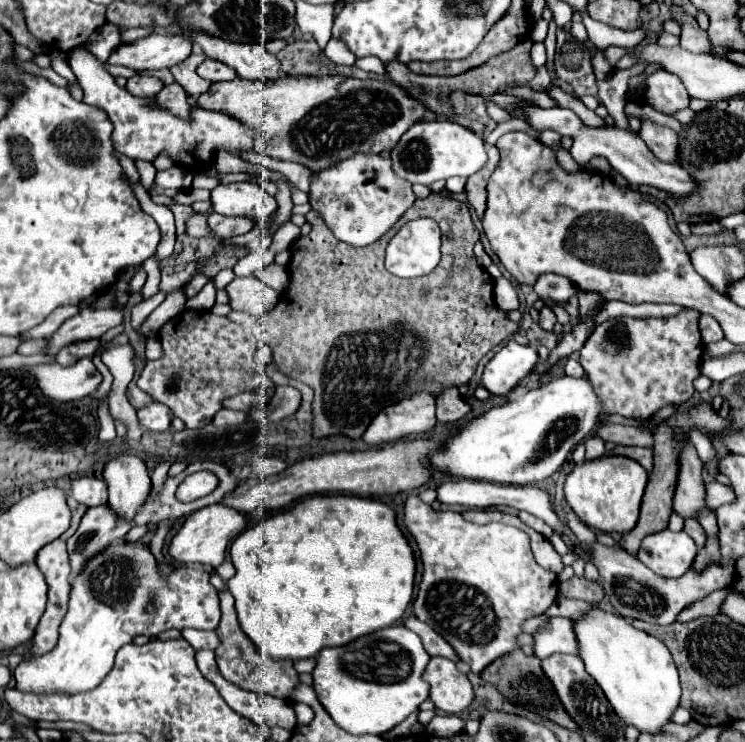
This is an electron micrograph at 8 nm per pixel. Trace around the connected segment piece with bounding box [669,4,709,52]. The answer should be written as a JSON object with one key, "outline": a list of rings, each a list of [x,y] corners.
{"outline":[[[671,6],[671,16],[673,20],[681,26],[681,48],[689,52],[709,52],[709,38],[707,32],[699,28],[695,16],[691,16],[685,8],[681,6]]]}

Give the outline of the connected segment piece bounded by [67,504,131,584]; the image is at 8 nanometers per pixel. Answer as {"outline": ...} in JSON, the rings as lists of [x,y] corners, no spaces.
{"outline":[[[107,504],[89,508],[77,532],[67,540],[67,554],[71,562],[69,582],[73,584],[75,574],[81,572],[89,556],[97,556],[97,552],[103,552],[105,548],[109,548],[109,544],[113,544],[113,540],[123,538],[129,532],[129,528],[131,524],[117,518]]]}

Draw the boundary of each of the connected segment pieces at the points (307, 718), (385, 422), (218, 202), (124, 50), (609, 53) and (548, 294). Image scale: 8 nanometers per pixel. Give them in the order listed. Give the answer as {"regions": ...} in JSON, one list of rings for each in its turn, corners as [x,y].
{"regions":[[[[293,704],[293,708],[295,708],[297,724],[309,724],[313,720],[313,710],[307,704]]],[[[419,390],[413,392],[413,396],[383,408],[371,420],[363,440],[371,446],[381,446],[385,442],[395,442],[413,434],[431,432],[435,424],[435,396],[429,390]]],[[[255,182],[219,184],[211,190],[213,210],[225,216],[255,216],[259,222],[267,222],[277,208],[273,196],[269,196]]],[[[151,34],[131,44],[121,44],[107,64],[127,66],[137,72],[171,68],[191,54],[191,38],[181,34]]],[[[609,46],[609,48],[605,48],[605,50],[603,50],[603,54],[605,54],[607,62],[609,62],[613,68],[617,68],[617,62],[623,58],[625,48],[619,48],[619,46]]],[[[557,274],[539,276],[533,284],[533,290],[541,300],[553,302],[553,304],[565,304],[571,296],[577,294],[577,286],[573,286],[569,278],[557,276]]]]}

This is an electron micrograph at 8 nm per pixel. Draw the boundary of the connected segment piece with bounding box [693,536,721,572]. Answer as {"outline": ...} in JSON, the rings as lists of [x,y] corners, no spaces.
{"outline":[[[709,536],[707,538],[707,544],[703,550],[699,550],[695,562],[693,562],[693,570],[697,572],[703,572],[709,564],[715,564],[717,560],[721,558],[721,552],[719,552],[719,544],[717,544],[717,538]]]}

